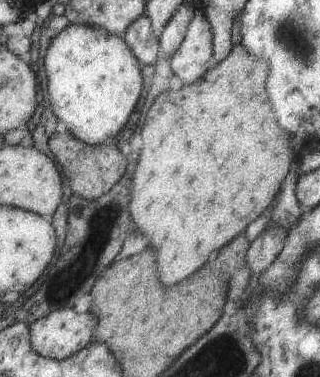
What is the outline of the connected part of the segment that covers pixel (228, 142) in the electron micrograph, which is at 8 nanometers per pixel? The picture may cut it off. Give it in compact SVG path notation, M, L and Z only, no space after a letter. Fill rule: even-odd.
M238 43L231 49L227 58L220 63L214 63L201 80L190 85L183 84L179 90L169 89L163 92L150 106L149 120L147 120L145 130L143 130L145 146L143 146L141 164L137 168L137 176L135 176L135 192L133 192L133 200L131 200L131 214L133 214L137 228L143 234L151 236L151 242L155 242L157 256L159 256L159 274L161 274L161 280L167 286L173 286L173 284L189 278L193 272L197 272L207 264L215 251L226 247L231 239L245 232L249 224L257 219L261 212L267 208L267 205L272 204L273 200L277 198L283 179L291 171L296 157L292 148L289 147L288 134L277 126L277 122L273 118L271 102L265 94L265 78L267 78L267 61L264 58L253 56L241 43Z

